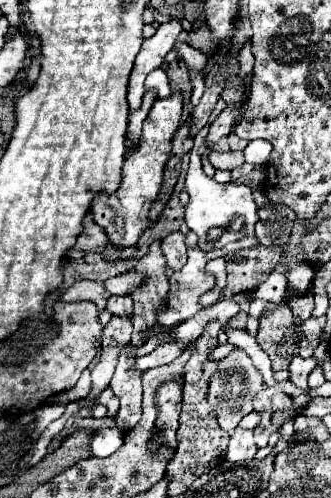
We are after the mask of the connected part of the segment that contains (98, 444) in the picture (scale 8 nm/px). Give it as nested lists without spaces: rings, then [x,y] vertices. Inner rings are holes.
[[[103,427],[103,429],[95,431],[95,435],[93,435],[91,453],[93,453],[93,457],[109,457],[121,445],[123,445],[123,433],[119,433],[117,427],[113,427],[113,429]]]

